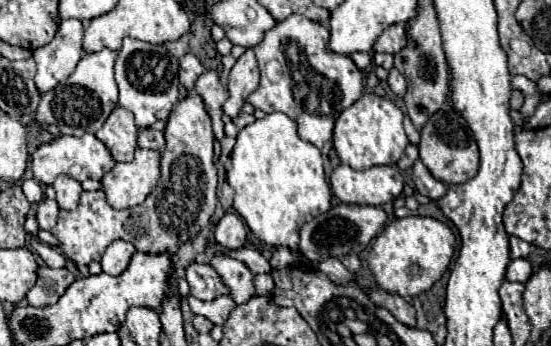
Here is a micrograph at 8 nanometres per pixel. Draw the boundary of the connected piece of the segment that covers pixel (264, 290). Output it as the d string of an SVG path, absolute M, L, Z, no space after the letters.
M269 274L255 276L255 278L253 278L253 284L255 284L255 294L257 294L257 296L269 296L271 290L273 290L273 280L271 280Z

